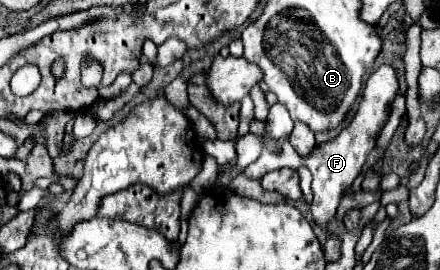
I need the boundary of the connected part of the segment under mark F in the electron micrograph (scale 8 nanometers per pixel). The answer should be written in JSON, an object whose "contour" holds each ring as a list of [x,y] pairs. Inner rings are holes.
{"contour":[[[385,63],[381,65],[377,71],[373,71],[365,83],[363,89],[363,99],[359,103],[359,109],[353,117],[353,121],[329,143],[319,145],[319,149],[315,147],[311,155],[305,157],[305,167],[309,167],[309,171],[313,173],[313,203],[311,203],[311,213],[313,219],[325,227],[329,223],[329,219],[335,217],[337,213],[337,205],[343,197],[343,193],[351,187],[351,183],[355,181],[355,177],[361,173],[361,167],[365,163],[367,153],[375,147],[377,141],[377,133],[381,131],[381,125],[385,125],[387,117],[389,117],[389,109],[393,99],[399,93],[399,77],[393,65]]]}

